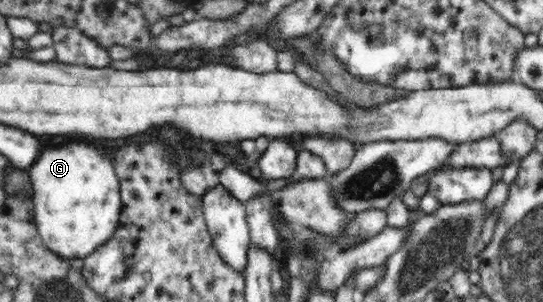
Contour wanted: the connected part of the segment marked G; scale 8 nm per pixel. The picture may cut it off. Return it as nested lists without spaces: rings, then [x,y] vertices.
[[[71,142],[65,146],[47,146],[36,162],[25,170],[31,181],[30,195],[40,237],[49,250],[63,259],[83,259],[95,253],[116,233],[121,214],[120,179],[117,178],[110,156],[103,156],[93,146]]]

